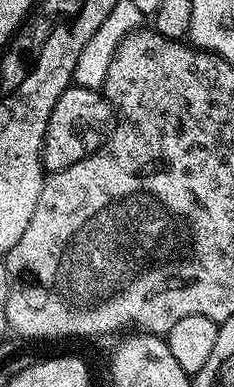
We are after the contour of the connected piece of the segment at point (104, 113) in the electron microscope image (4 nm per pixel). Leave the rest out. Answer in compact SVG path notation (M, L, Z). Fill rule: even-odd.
M74 84L68 86L57 104L53 104L53 116L49 116L49 128L43 137L44 171L64 170L85 160L106 142L112 129L113 107L100 91Z

